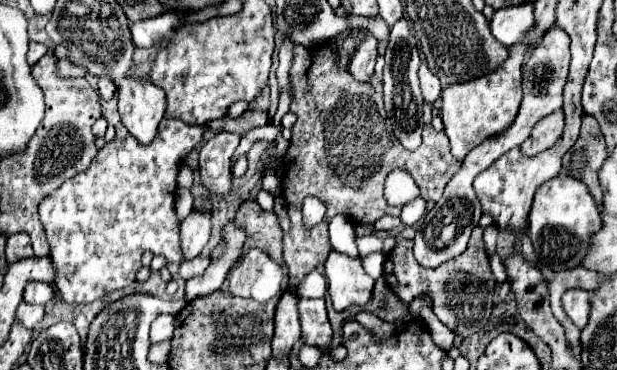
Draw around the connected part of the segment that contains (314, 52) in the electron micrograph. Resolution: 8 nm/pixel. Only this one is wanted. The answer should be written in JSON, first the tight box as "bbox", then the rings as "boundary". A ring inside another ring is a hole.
{"bbox":[282,45,460,291],"boundary":[[[296,45],[290,79],[294,85],[294,99],[292,99],[290,111],[296,113],[298,121],[292,127],[290,149],[284,155],[286,175],[282,179],[282,197],[288,203],[288,217],[290,217],[290,229],[288,233],[284,233],[284,261],[288,265],[290,285],[294,285],[294,291],[296,291],[302,277],[326,261],[330,253],[326,223],[334,215],[346,215],[356,223],[368,225],[372,225],[384,215],[400,215],[400,207],[390,207],[382,195],[384,179],[392,169],[408,171],[418,183],[420,197],[436,203],[442,197],[442,191],[452,179],[452,175],[460,169],[460,161],[452,157],[448,147],[448,137],[442,131],[440,133],[434,131],[430,125],[424,127],[422,145],[416,151],[406,151],[400,145],[400,141],[394,137],[394,133],[388,129],[388,117],[384,113],[384,103],[382,103],[382,83],[376,77],[372,77],[372,81],[364,85],[356,83],[352,75],[348,73],[348,67],[338,67],[336,55],[330,49],[324,49],[324,45],[318,45],[318,47]],[[308,195],[318,197],[326,205],[324,221],[310,229],[304,227],[302,223],[302,201]]]}

